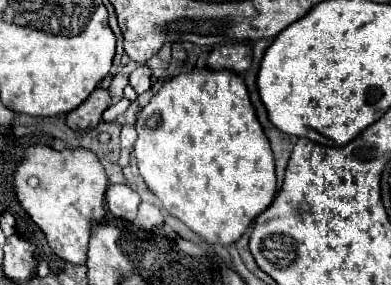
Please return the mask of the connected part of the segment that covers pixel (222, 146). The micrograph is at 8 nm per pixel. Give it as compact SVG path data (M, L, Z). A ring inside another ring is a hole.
M195 67L173 77L153 95L149 105L139 111L135 129L139 137L133 155L141 177L161 199L163 207L207 243L229 245L237 241L251 219L269 207L275 193L273 153L239 73Z

